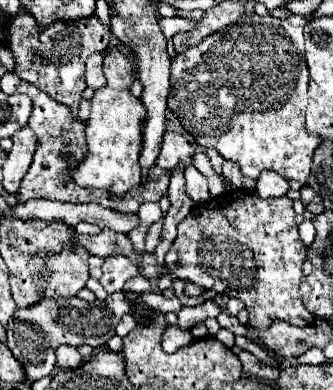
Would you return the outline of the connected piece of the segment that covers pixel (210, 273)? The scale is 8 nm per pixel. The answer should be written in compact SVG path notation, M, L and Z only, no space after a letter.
M228 190L204 204L196 204L192 212L178 224L178 236L166 254L166 268L174 278L194 282L204 290L240 298L248 308L250 324L258 330L266 330L274 320L286 320L294 326L308 326L314 322L314 316L310 316L310 312L302 306L302 298L298 294L300 280L288 276L302 274L306 250L306 244L298 236L296 214L288 196L264 200L254 196L252 190Z

